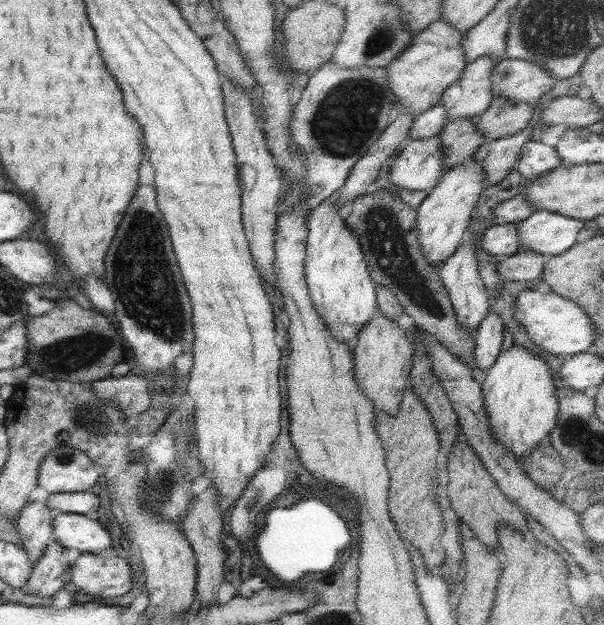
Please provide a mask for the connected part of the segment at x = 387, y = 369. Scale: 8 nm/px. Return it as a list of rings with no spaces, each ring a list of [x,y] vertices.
[[[375,285],[376,311],[369,321],[357,333],[357,342],[351,349],[353,355],[353,375],[363,395],[373,403],[373,422],[375,413],[383,411],[387,415],[395,415],[398,404],[408,386],[409,372],[412,363],[412,342],[405,336],[405,331],[397,325],[403,308],[395,299],[395,295],[383,285]]]

